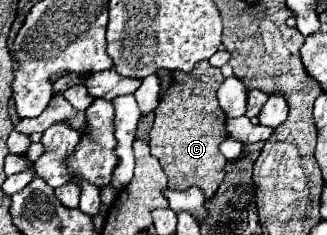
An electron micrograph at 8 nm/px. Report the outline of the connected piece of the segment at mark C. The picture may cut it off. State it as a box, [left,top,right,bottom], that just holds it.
[151,60,227,198]

